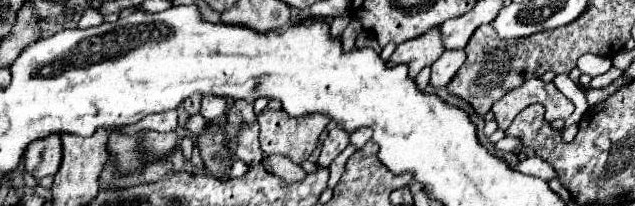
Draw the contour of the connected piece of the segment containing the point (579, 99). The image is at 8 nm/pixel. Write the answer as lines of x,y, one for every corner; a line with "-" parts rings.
568,74
556,75
553,79
553,83
558,90
560,90
569,100
574,103
576,108
573,114
565,121
565,124
561,129
562,131
564,128
570,126
570,124
579,123
586,113
586,110
589,108
589,105
584,93
570,79

